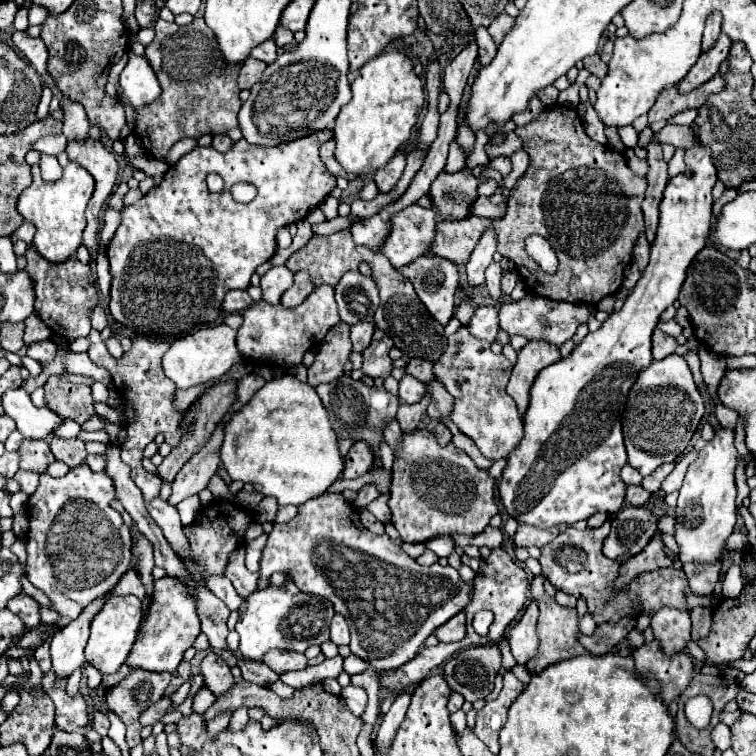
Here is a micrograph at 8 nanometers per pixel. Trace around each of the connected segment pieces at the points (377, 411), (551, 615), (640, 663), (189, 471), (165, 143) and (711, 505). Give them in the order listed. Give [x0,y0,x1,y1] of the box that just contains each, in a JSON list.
[[316,376,400,470],[526,576,592,674],[632,640,694,704],[168,422,222,506],[134,18,242,160],[676,428,736,564]]

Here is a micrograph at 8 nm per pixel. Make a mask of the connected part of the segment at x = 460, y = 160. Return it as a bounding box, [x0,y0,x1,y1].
[444,142,466,172]

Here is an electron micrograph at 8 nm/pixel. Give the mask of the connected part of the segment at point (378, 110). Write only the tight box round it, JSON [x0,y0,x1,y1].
[334,52,424,176]

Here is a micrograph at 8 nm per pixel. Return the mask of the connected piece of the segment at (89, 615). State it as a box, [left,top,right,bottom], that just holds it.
[50,598,104,680]

